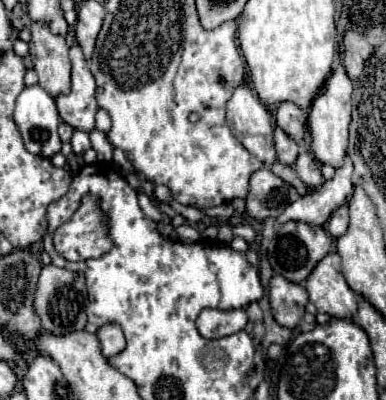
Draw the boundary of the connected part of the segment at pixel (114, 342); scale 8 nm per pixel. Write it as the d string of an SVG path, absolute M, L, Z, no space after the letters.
M105 324L103 328L99 328L97 332L99 340L101 340L101 350L105 358L113 358L117 356L121 350L125 350L125 336L119 324Z

